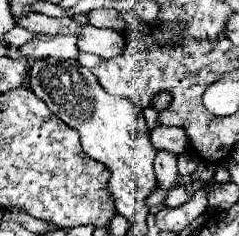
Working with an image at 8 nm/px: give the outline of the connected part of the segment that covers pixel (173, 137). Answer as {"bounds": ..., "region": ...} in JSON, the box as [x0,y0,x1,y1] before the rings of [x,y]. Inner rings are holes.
{"bounds":[150,126,190,154],"region":[[[156,126],[150,132],[150,140],[158,150],[172,150],[174,154],[182,154],[190,150],[190,142],[180,126]]]}

